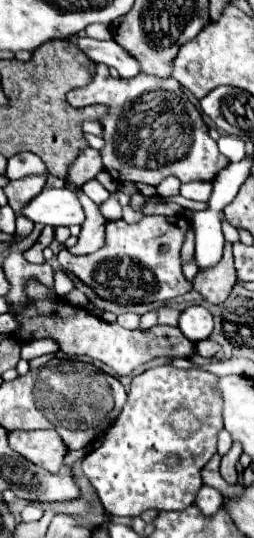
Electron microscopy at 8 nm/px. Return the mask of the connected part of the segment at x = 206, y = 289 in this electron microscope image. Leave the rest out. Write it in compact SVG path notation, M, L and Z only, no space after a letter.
M224 244L222 260L208 270L200 270L194 278L194 290L198 290L208 302L220 304L230 294L232 286L236 284L236 270L232 260L232 244Z

